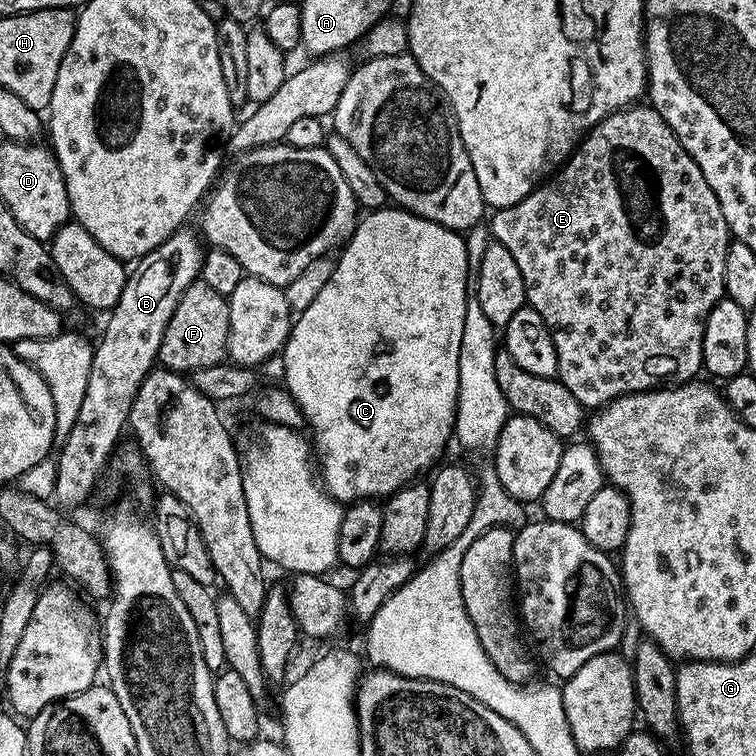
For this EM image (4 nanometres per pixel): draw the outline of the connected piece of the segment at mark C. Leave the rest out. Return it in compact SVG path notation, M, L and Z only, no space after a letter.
M385 206L369 211L368 216L357 223L342 251L336 260L334 274L330 274L330 282L322 286L318 298L306 306L295 317L292 332L284 343L282 361L284 360L283 387L298 402L307 427L316 433L310 436L314 445L314 456L318 461L318 476L323 487L334 499L341 502L372 500L387 498L400 488L413 483L419 472L431 469L436 459L444 452L448 440L453 439L456 427L456 399L458 398L458 350L462 346L462 322L466 322L466 298L470 291L470 264L468 268L468 248L464 245L465 237L452 228L442 226L438 222L430 222L426 218L406 212L399 206Z

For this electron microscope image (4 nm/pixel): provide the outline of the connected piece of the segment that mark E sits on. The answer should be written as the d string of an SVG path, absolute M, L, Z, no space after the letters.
M637 102L610 113L588 131L559 171L537 184L533 192L522 198L522 202L495 209L491 216L491 239L506 246L514 262L518 262L518 270L522 270L527 307L534 309L550 330L558 358L556 376L564 383L566 390L570 390L570 394L578 398L584 409L599 410L620 396L629 396L632 392L651 392L653 388L661 386L686 384L695 381L699 377L696 375L701 375L704 362L702 338L706 330L706 318L718 301L726 296L724 279L730 233L722 214L722 206L714 190L710 190L710 182L706 182L698 162L690 158L674 130L670 130L662 114L658 114L655 108L647 103Z

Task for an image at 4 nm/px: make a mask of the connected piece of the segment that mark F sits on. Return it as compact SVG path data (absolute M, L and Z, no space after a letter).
M201 279L194 281L182 294L166 332L162 334L162 346L158 357L159 363L169 372L190 374L199 368L225 363L228 354L228 335L230 334L230 310L228 298L210 290Z

